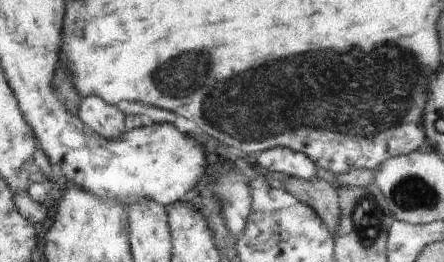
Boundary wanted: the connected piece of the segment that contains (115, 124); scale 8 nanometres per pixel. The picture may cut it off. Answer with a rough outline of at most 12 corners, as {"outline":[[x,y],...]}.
{"outline":[[101,96],[83,98],[78,117],[101,137],[120,140],[126,115]]}

